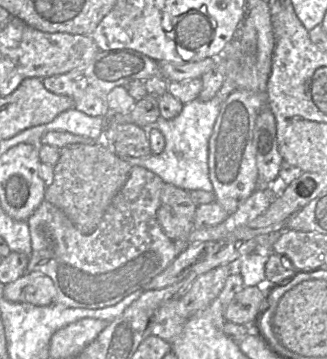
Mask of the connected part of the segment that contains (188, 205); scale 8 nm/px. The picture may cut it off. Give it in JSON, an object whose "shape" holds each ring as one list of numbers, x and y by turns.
{"shape":[[165,183,161,191,157,221,165,235,182,252,188,247,190,232,194,229,194,216,197,205,189,192]]}

